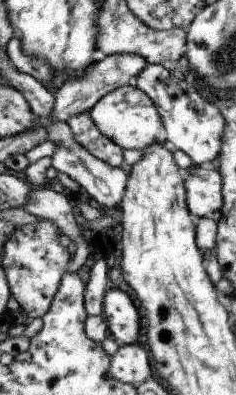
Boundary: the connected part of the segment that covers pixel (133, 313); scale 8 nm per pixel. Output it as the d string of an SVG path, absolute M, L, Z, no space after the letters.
M109 288L104 298L103 316L110 332L120 345L129 346L137 343L142 312L129 294L117 288Z

